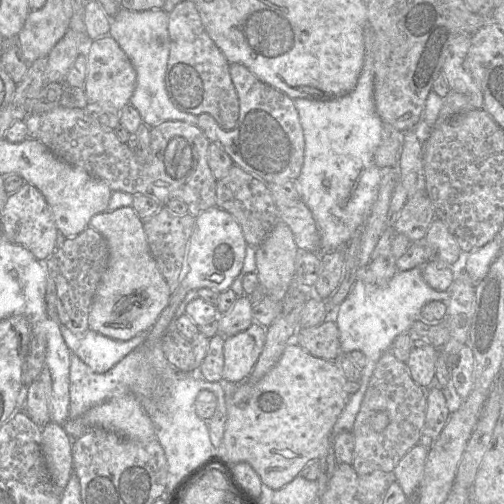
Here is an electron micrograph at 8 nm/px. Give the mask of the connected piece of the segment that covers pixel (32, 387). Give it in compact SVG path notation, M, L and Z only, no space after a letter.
M44 365L39 376L27 387L25 413L39 427L51 421L50 398L52 394L52 378L49 368Z

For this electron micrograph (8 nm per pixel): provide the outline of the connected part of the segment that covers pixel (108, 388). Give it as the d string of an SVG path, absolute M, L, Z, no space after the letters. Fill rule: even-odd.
M140 344L105 373L92 371L77 355L71 353L69 375L69 419L78 418L93 406L111 398L124 394L131 394L132 385L136 384L137 380L138 362L145 355L144 352L151 352L152 350L153 349L150 349L148 346Z

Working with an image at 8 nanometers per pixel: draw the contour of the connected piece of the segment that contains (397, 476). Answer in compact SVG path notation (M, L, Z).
M417 444L405 454L391 472L393 480L399 484L408 498L416 491L421 482L427 455L428 449Z

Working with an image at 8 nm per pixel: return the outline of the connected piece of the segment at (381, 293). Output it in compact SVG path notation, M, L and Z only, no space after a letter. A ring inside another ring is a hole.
M416 267L408 271L397 271L385 287L375 286L360 278L354 282L348 296L341 303L339 309L335 310L335 313L330 314L329 319L335 322L339 329L341 353L349 354L354 350L361 351L366 356L367 364L361 371L361 382L358 391L350 395L345 408L334 424L331 432L333 440L339 433L352 430L374 369L381 356L387 350L390 350L394 339L402 333L409 333L412 323L420 317L421 309L425 304L430 301L446 301L449 298L450 294L448 291L436 291L425 282L422 276L422 267Z

